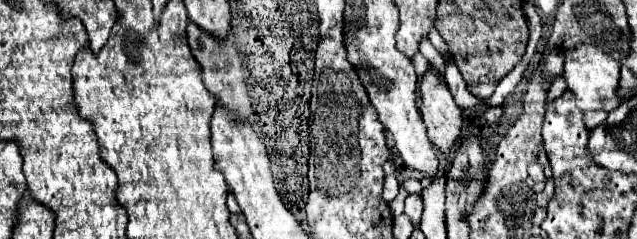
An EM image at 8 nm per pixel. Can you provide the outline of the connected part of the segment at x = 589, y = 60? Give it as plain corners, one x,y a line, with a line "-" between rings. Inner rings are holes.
582,44
578,48
564,50
564,78
566,78
566,88
574,92
576,106
582,112
586,110
610,112
618,108
620,98
616,90
618,90
618,80
620,80
620,64
608,54
602,54
600,48
592,44

